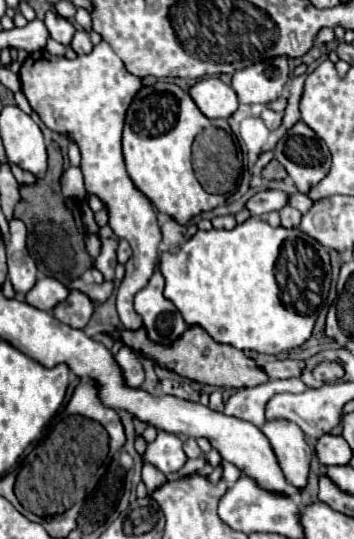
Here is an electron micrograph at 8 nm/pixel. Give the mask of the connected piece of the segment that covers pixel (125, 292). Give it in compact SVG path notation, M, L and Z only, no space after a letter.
M102 40L98 46L94 46L90 54L78 56L74 60L52 56L46 50L28 54L20 68L20 82L22 92L26 94L30 106L40 116L40 120L56 132L70 134L80 148L80 168L70 166L62 176L64 196L84 200L86 190L90 194L96 194L108 206L110 228L114 230L114 234L130 242L134 254L126 262L126 276L118 288L116 308L124 326L142 326L142 316L134 310L132 300L154 274L162 234L156 222L156 212L152 210L152 202L134 186L132 178L126 172L120 144L124 116L128 104L132 102L132 96L136 94L136 90L140 90L140 78L124 72L122 60Z

